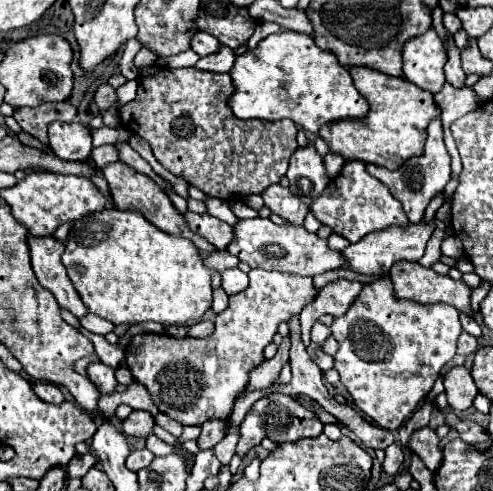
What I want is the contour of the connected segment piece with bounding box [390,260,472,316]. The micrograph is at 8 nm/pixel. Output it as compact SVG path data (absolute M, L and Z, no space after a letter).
M406 260L396 262L390 268L390 280L394 284L394 292L398 298L408 298L408 300L422 302L422 304L444 302L444 304L452 304L460 312L466 312L472 316L472 312L470 312L470 288L462 280L452 280L450 276L440 276L432 268L424 268L418 262L406 262Z

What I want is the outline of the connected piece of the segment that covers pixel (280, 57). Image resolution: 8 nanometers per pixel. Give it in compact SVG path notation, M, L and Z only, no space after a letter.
M280 30L278 34L272 34L264 38L254 50L248 50L236 58L234 68L230 70L234 92L228 98L228 106L232 108L234 116L238 118L258 118L258 120L282 120L290 118L296 126L308 130L308 132L318 132L322 124L334 122L334 120L344 120L344 118L364 118L368 112L368 102L362 98L362 94L356 90L352 84L352 78L344 66L338 64L332 52L320 50L312 36L290 32L290 30Z

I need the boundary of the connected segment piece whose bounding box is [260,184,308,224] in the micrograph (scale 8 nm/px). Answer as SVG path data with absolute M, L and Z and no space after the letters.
M272 184L260 196L264 198L264 206L268 206L272 210L272 214L282 216L290 224L304 222L308 206L302 204L288 188L284 188L280 184Z

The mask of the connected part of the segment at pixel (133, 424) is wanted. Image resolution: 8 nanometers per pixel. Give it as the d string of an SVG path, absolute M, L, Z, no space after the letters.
M132 410L132 414L122 422L122 430L124 434L130 434L130 436L150 436L152 430L154 430L156 422L154 422L154 416L146 410Z

